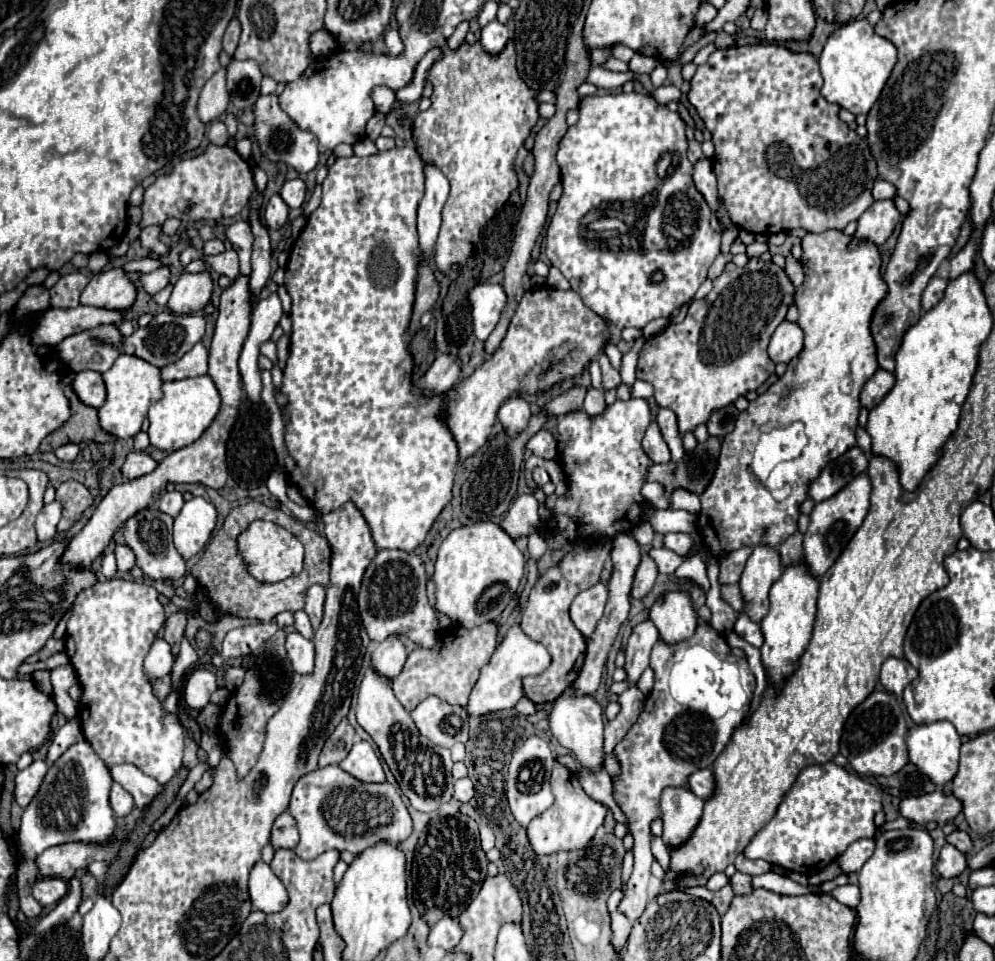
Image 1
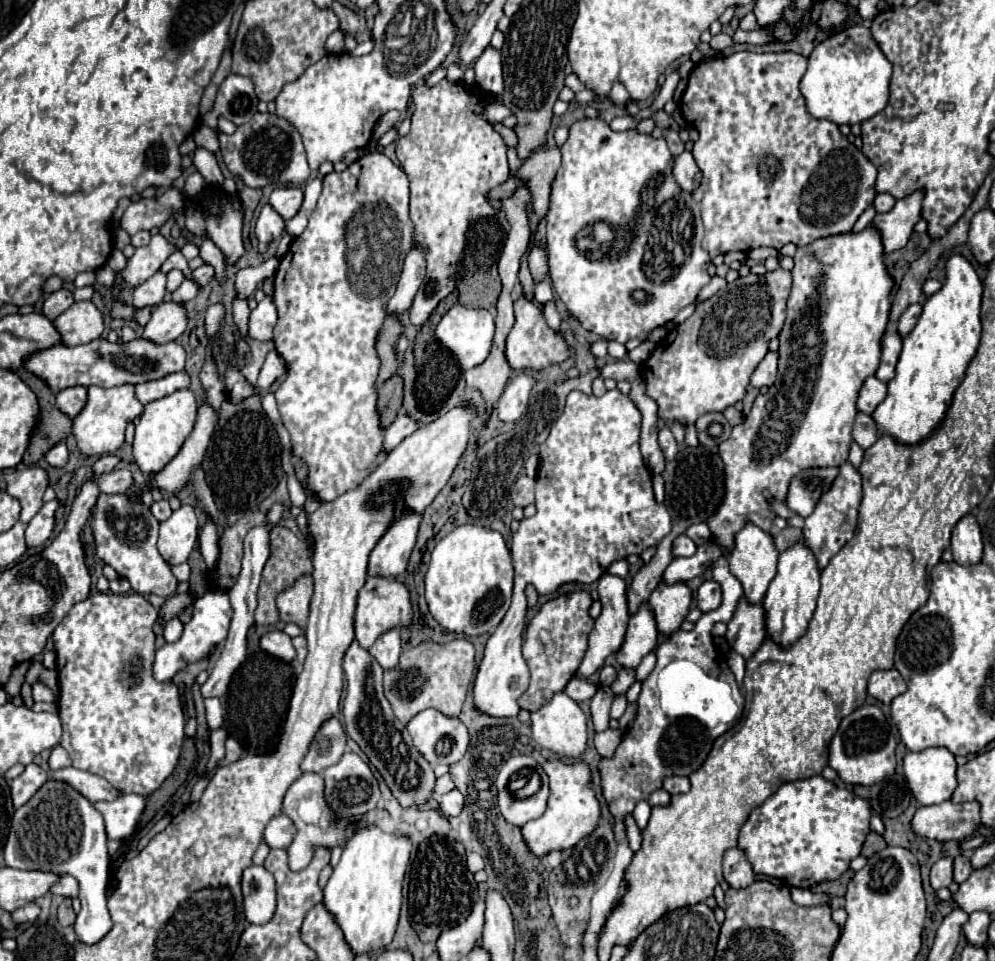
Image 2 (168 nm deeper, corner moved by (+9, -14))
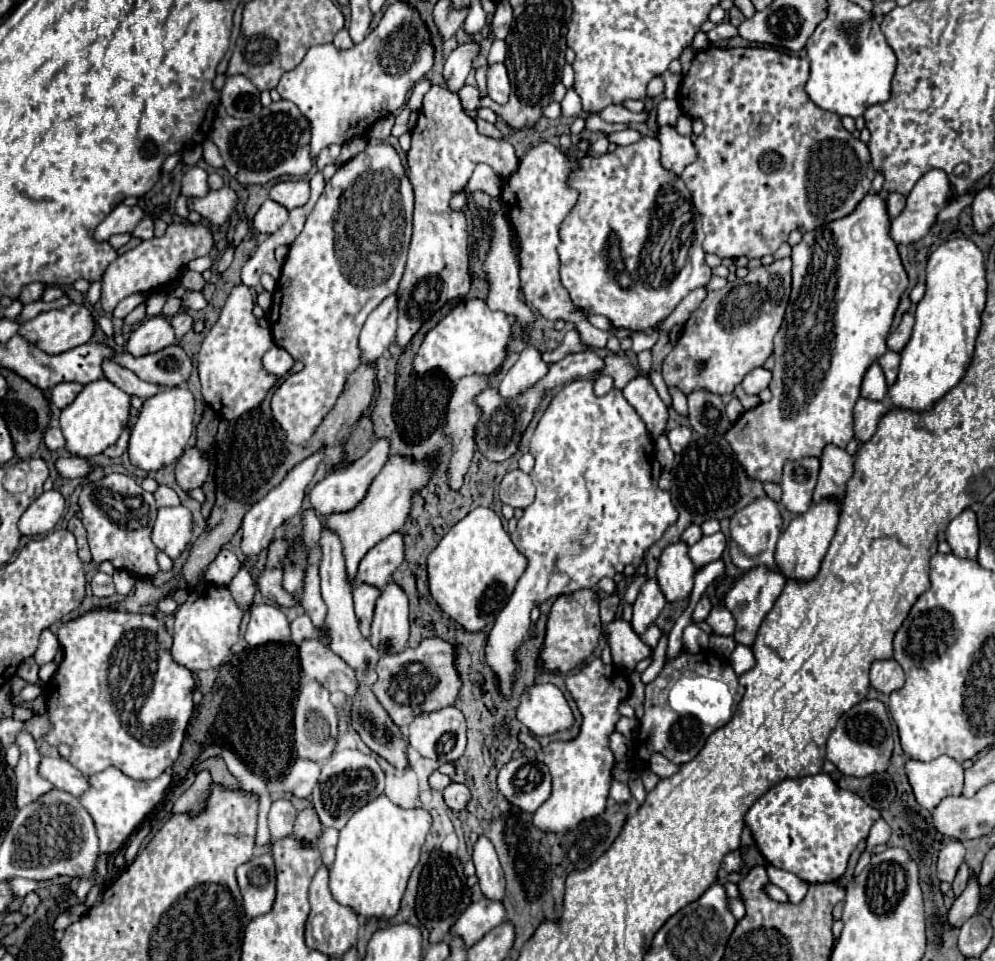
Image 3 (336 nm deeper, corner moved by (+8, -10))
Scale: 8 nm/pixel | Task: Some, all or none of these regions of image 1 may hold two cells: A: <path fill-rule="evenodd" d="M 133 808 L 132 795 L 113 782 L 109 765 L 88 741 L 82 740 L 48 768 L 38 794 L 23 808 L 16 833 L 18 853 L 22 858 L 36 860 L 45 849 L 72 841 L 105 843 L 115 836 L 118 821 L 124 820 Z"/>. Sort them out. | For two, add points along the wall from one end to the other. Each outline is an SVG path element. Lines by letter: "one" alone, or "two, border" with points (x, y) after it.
A: two, border (113, 782), (109, 790), (108, 801), (111, 811), (119, 819)

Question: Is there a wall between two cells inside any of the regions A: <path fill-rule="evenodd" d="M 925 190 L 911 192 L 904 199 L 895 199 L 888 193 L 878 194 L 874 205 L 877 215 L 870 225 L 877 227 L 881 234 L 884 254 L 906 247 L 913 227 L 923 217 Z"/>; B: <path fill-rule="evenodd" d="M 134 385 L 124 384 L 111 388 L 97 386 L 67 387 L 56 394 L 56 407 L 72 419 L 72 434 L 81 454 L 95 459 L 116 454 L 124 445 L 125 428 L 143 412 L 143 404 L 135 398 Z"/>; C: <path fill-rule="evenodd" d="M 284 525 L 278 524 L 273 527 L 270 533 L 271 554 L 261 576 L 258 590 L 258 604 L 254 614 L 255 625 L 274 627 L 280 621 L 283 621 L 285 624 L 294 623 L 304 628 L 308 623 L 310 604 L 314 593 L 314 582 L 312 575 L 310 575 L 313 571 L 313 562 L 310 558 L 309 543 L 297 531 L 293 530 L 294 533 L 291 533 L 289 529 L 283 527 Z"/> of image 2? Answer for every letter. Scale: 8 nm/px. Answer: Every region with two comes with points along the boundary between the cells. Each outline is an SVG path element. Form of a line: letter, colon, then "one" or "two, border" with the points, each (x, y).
A: two, border (898, 200), (889, 210), (877, 213)
B: two, border (87, 388), (86, 400), (72, 420)
C: two, border (309, 574), (301, 574), (275, 597), (274, 602), (280, 620)

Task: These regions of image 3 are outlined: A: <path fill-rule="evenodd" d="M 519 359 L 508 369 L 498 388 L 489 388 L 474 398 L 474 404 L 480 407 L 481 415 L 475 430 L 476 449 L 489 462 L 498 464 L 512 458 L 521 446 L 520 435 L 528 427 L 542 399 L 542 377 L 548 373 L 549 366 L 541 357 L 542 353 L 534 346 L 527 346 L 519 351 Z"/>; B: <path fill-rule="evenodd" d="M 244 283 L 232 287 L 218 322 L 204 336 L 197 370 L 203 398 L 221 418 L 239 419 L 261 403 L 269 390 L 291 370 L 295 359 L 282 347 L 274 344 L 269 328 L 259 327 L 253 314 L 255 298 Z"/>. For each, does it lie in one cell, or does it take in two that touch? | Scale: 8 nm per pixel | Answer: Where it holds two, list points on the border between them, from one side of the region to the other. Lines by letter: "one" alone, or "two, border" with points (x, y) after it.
A: two, border (541, 379), (530, 386), (523, 394), (513, 398), (504, 398), (497, 391), (497, 388)
B: two, border (275, 344), (262, 356), (261, 364), (267, 372), (279, 378)

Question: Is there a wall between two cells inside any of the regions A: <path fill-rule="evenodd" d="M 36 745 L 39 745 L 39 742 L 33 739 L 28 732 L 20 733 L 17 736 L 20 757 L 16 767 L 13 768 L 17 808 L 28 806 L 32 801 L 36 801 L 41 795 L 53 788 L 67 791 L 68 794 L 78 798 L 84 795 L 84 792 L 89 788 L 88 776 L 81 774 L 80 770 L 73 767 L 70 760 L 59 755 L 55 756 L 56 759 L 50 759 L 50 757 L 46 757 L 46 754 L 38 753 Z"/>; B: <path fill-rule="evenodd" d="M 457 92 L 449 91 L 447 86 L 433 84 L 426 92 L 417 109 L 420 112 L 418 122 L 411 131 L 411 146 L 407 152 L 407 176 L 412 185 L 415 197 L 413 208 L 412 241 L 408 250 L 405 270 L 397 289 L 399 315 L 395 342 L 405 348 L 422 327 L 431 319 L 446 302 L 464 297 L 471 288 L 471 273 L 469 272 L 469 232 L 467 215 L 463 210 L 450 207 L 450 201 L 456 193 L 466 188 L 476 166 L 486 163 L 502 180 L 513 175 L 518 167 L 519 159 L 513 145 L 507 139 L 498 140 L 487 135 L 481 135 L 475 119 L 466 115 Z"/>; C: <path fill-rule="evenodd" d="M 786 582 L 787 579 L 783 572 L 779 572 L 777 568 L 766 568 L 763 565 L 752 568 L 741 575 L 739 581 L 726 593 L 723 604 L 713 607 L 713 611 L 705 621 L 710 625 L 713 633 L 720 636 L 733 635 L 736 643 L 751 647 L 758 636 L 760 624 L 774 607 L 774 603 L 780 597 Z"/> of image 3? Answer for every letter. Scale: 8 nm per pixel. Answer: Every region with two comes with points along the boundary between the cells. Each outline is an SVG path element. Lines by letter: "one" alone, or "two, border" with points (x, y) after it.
A: two, border (42, 754), (38, 771), (53, 787)
B: one
C: two, border (722, 605), (731, 613), (735, 622), (733, 634)

